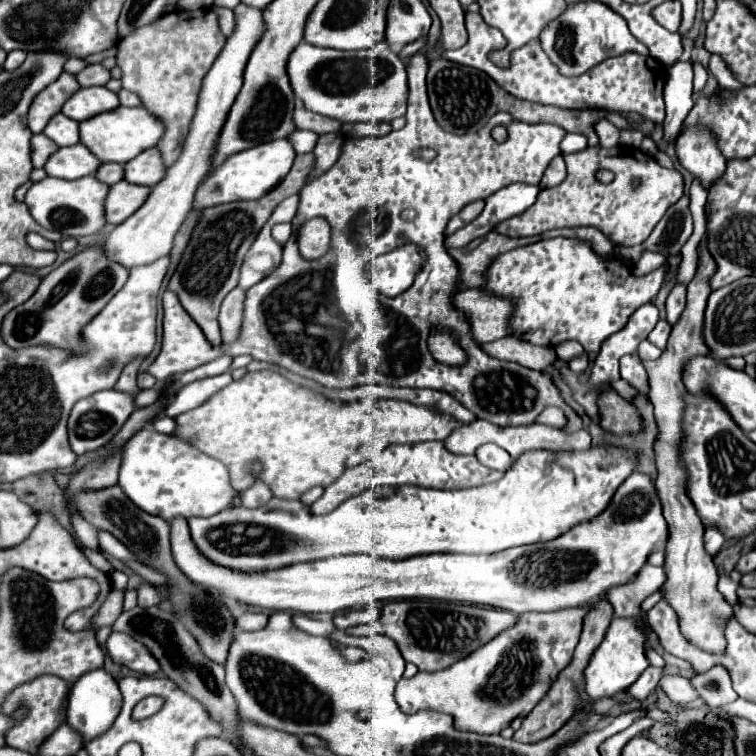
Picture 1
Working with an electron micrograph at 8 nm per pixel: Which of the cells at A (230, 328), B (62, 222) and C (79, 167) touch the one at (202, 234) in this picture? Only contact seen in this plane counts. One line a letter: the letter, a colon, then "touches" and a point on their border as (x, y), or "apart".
A: touches (219, 312)
B: apart
C: apart

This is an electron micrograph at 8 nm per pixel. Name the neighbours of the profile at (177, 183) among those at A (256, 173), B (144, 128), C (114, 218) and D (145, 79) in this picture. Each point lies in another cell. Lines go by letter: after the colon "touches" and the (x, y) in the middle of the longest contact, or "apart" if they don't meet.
A: touches (197, 188)
B: apart
C: touches (137, 210)
D: touches (196, 104)

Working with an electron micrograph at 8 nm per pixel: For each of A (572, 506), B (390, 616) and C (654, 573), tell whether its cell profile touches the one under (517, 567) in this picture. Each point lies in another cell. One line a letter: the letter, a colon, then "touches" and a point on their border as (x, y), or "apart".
A: touches (388, 557)
B: touches (462, 603)
C: touches (626, 581)

